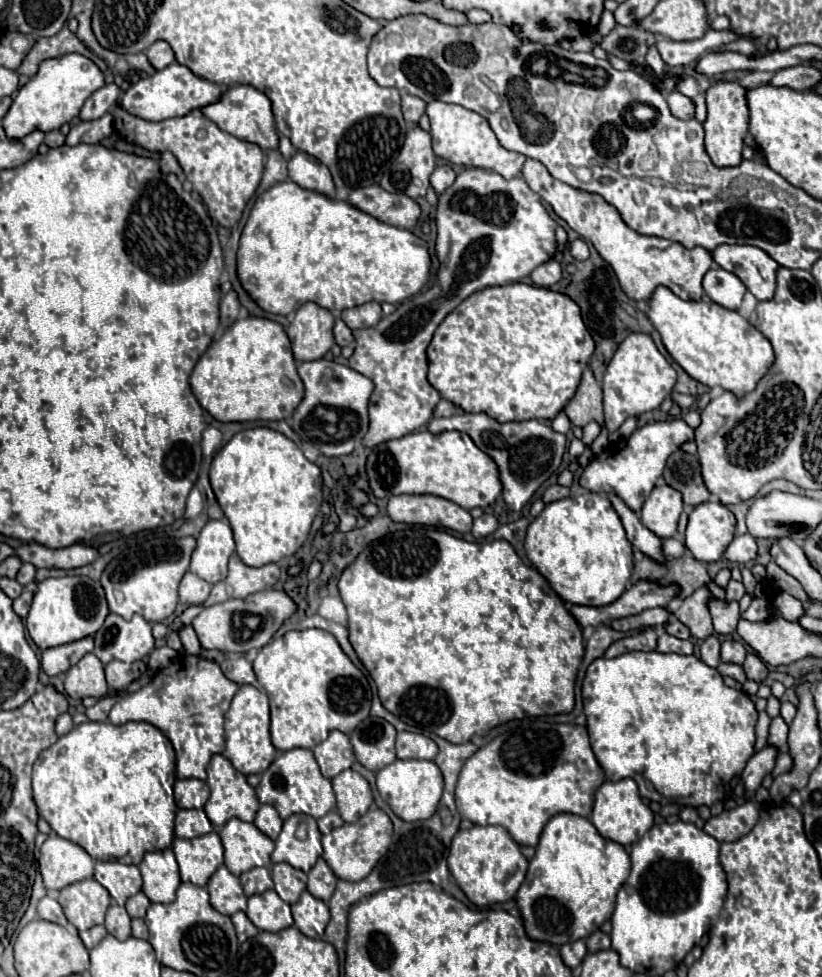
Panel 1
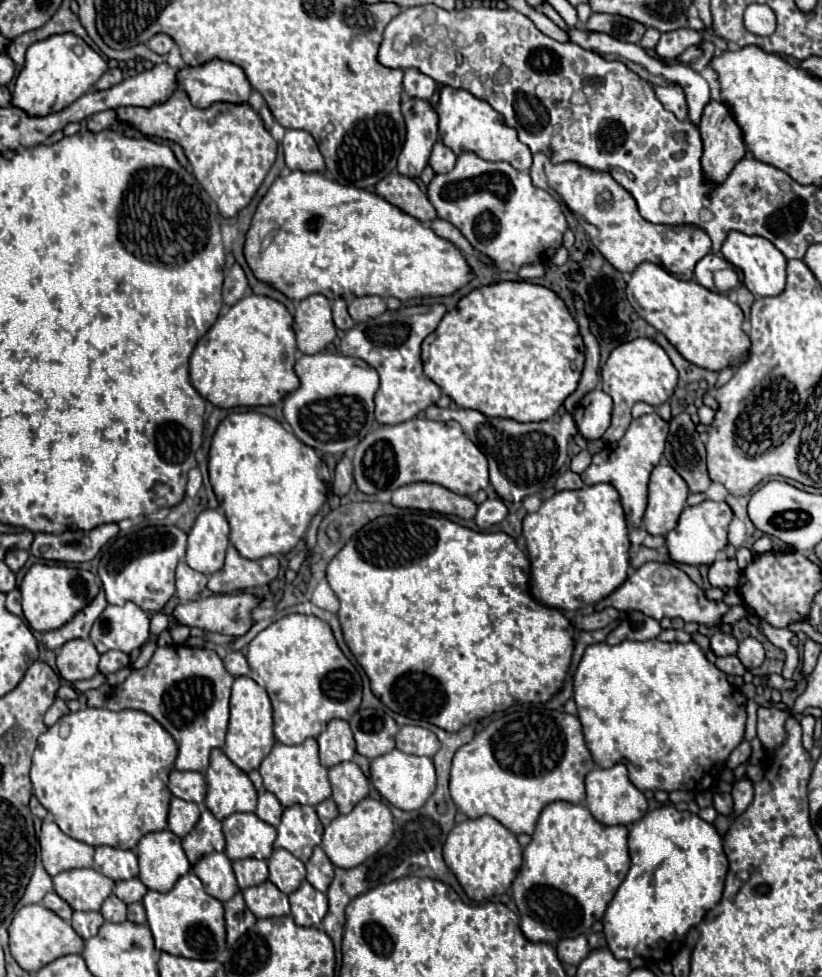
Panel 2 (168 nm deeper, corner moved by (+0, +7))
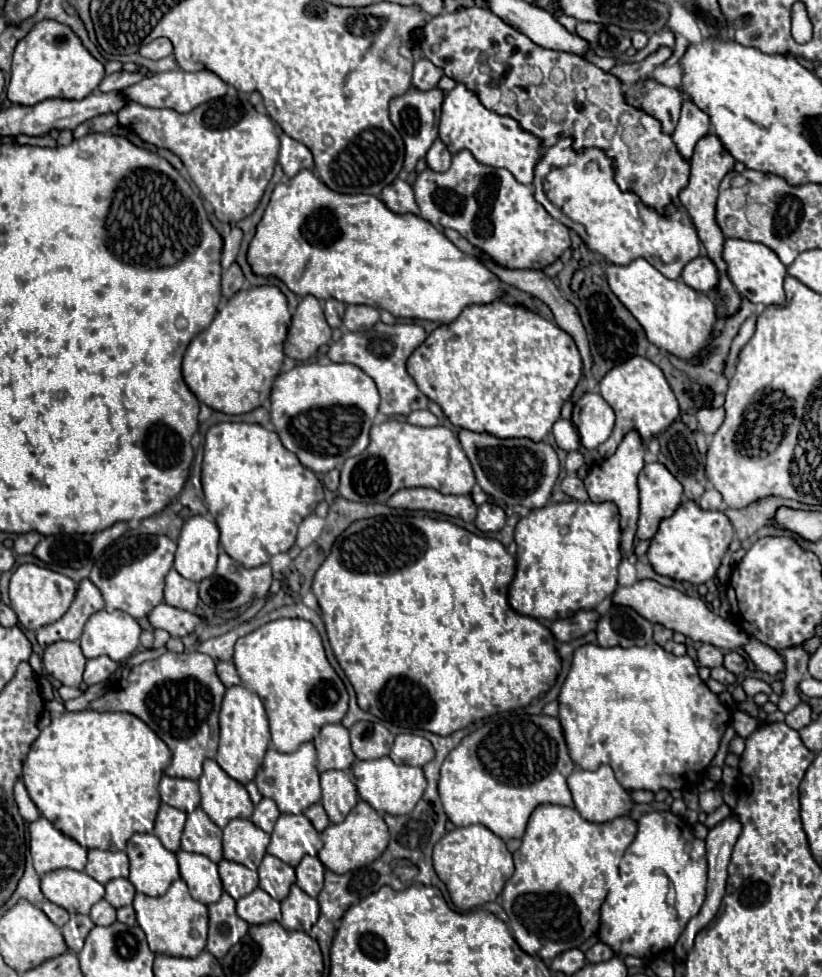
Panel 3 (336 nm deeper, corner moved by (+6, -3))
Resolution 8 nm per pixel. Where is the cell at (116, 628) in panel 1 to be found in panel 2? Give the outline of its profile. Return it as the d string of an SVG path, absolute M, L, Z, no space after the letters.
M128 602L126 606L108 604L90 632L90 640L100 654L108 650L130 654L132 650L144 646L148 638L150 616L132 602Z

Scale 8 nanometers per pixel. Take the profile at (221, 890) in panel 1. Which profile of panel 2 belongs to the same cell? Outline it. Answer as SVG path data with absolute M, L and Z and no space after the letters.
M214 852L214 854L202 856L194 864L192 872L202 880L206 892L220 902L226 902L234 894L240 892L234 870L232 870L232 862L228 860L228 856L224 852Z

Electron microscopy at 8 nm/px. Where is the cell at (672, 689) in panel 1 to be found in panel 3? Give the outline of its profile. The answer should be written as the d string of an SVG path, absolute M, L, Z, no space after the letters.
M650 642L646 646L610 646L584 644L576 648L572 668L558 696L558 720L574 764L584 770L596 770L600 764L612 766L616 780L626 790L684 790L694 788L710 760L718 752L732 712L698 676L698 668L690 656L674 656L662 646Z

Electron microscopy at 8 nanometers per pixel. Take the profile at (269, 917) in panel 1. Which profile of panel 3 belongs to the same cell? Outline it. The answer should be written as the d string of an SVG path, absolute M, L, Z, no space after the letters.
M256 888L248 896L236 902L236 912L248 924L266 924L280 920L280 902L270 898L262 888Z

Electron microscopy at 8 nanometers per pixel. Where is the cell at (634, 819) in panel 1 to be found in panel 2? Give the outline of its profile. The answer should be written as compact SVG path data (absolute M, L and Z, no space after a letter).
M616 764L608 770L604 768L594 768L588 776L586 776L586 808L590 810L590 814L606 826L628 826L634 824L638 820L644 818L644 814L648 812L648 802L644 798L644 794L630 782L628 778L628 770L624 764Z

